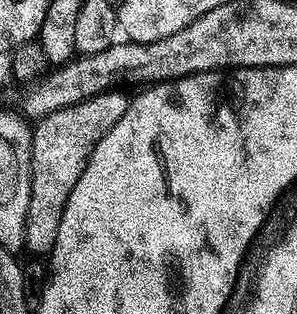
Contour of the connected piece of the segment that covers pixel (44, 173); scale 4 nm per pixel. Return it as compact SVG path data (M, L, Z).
M105 92L82 104L50 112L35 123L32 131L32 167L30 168L30 206L26 208L24 232L25 251L32 256L51 255L54 240L58 240L58 224L62 224L62 212L66 212L66 200L78 184L78 176L86 168L98 140L122 120L130 98L124 92Z

